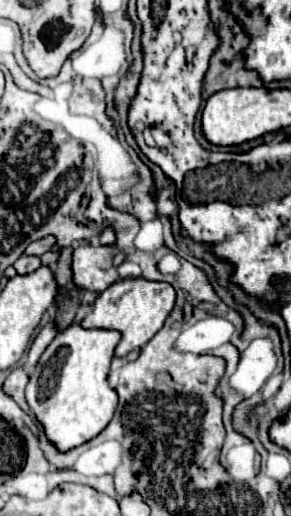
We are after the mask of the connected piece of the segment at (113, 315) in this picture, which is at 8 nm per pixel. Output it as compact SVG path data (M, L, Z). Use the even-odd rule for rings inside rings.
M144 278L118 280L116 284L110 284L104 292L98 294L92 310L84 316L80 326L120 332L122 338L114 350L114 356L122 358L128 352L142 348L162 328L164 320L174 308L174 300L176 300L176 292L166 282L148 282Z

